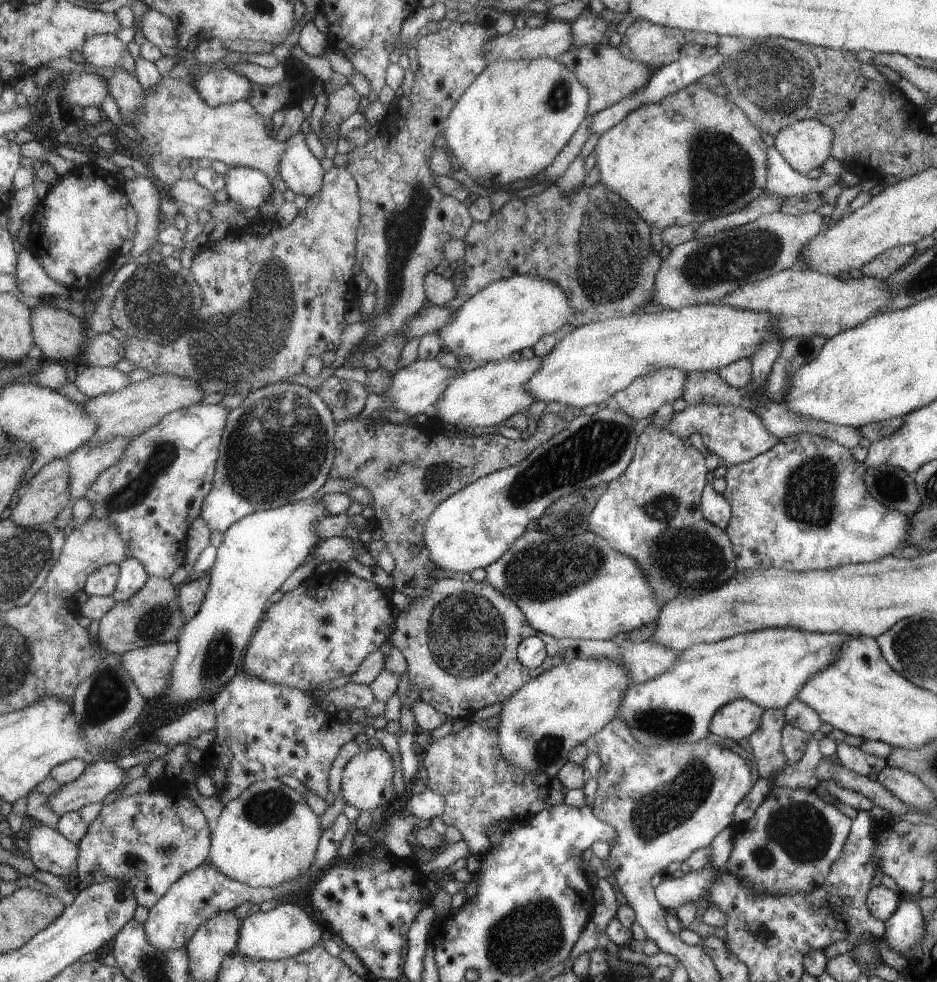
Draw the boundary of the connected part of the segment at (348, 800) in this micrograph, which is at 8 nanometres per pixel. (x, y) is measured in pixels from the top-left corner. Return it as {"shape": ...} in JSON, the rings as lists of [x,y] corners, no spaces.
{"shape":[[[373,746],[364,752],[359,751],[347,761],[340,776],[341,798],[345,805],[354,806],[360,811],[370,811],[375,806],[385,806],[391,800],[393,768],[390,757],[390,753],[387,749],[383,750],[383,746]]]}

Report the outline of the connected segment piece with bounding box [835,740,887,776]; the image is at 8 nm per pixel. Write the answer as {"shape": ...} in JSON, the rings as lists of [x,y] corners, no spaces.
{"shape":[[[842,740],[836,741],[835,758],[847,770],[863,776],[877,774],[887,763],[887,760],[879,756],[871,756],[871,754],[865,754],[860,748],[843,744]]]}

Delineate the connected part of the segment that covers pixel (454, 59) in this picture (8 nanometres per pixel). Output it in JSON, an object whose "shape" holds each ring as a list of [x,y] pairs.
{"shape":[[[441,18],[437,25],[437,32],[428,32],[424,36],[415,38],[411,47],[403,53],[410,62],[407,70],[413,74],[410,95],[419,94],[419,100],[417,102],[411,100],[407,112],[400,114],[405,118],[397,122],[395,134],[389,137],[377,134],[369,138],[363,146],[353,147],[347,152],[345,168],[356,177],[360,195],[360,223],[356,230],[357,262],[362,264],[361,269],[367,278],[375,283],[376,288],[375,304],[369,318],[371,326],[367,334],[352,347],[351,354],[345,356],[344,365],[362,368],[366,372],[373,368],[383,368],[392,374],[396,370],[401,348],[406,343],[403,328],[420,310],[426,298],[424,294],[426,275],[433,272],[444,258],[444,248],[449,240],[464,237],[469,231],[469,226],[472,226],[469,212],[463,203],[459,204],[455,198],[445,196],[435,186],[433,172],[429,170],[427,161],[434,148],[433,139],[447,126],[452,108],[487,66],[488,58],[484,48],[489,44],[489,40],[496,38],[497,32],[488,21],[459,23],[456,20]]]}

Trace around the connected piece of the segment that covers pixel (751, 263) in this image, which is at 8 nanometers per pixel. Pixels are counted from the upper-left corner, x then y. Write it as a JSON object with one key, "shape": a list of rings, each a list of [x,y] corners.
{"shape":[[[777,211],[713,236],[695,236],[677,244],[661,260],[661,266],[656,272],[652,301],[663,311],[716,303],[744,284],[792,268],[805,244],[820,234],[823,229],[822,219],[823,216],[816,211],[793,216]]]}

